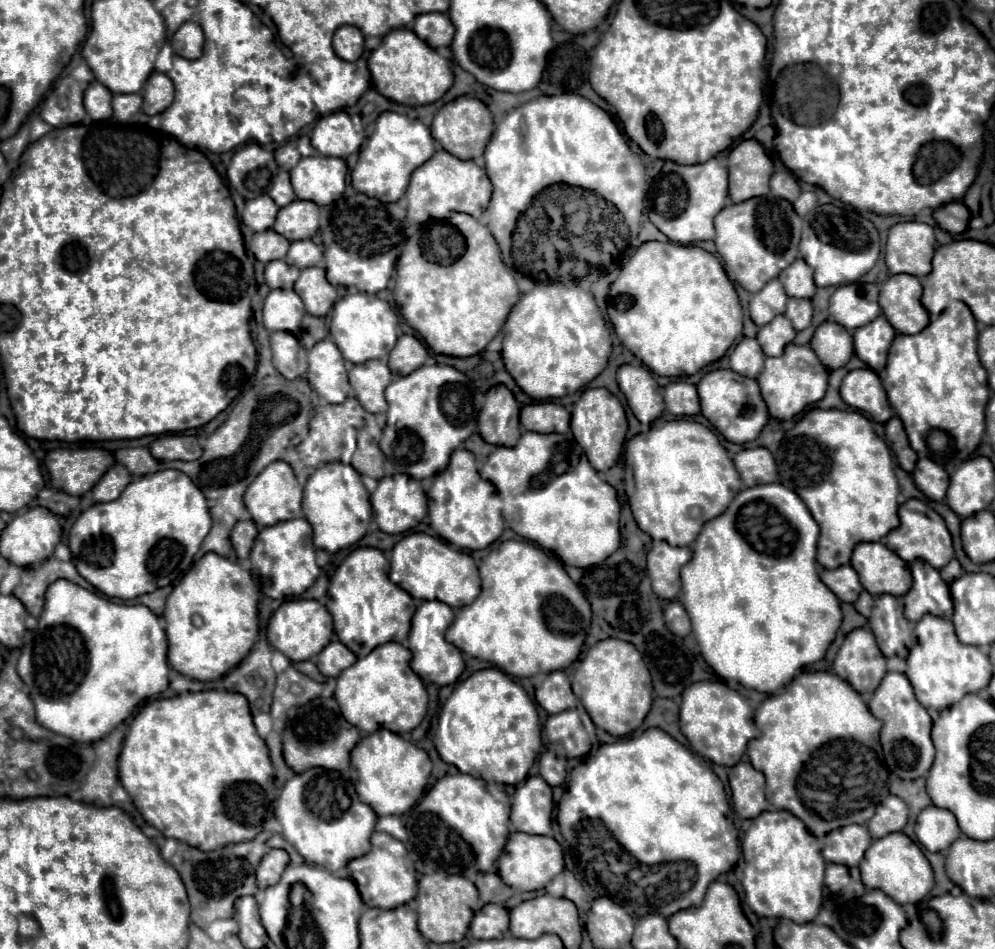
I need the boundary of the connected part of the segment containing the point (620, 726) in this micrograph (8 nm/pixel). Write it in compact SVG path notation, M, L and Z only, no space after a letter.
M606 638L596 642L576 663L580 664L573 667L572 690L592 722L612 736L628 736L638 730L652 704L652 678L640 652L624 640Z

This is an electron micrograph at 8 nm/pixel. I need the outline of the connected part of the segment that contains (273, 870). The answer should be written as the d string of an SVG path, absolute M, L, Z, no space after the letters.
M270 850L262 862L258 864L256 868L256 882L258 882L258 888L268 888L272 884L278 884L280 882L280 876L284 872L284 868L288 866L288 854L284 850Z

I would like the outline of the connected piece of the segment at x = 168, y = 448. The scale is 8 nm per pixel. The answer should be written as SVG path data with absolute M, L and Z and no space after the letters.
M166 434L150 444L150 452L156 460L198 460L202 448L194 436Z

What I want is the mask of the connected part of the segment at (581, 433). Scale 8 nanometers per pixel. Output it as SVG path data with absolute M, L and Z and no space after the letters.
M606 388L584 390L580 400L574 404L570 428L572 428L574 440L582 446L582 450L588 456L594 470L606 472L616 464L616 460L622 452L622 446L624 446L624 440L626 440L628 422L626 422L624 408L614 394L610 394Z

